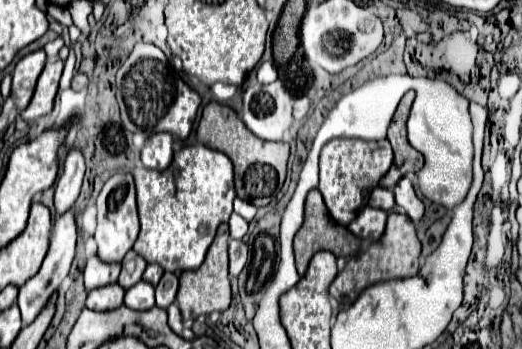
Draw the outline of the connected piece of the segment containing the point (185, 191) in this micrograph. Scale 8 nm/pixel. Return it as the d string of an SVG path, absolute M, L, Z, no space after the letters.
M193 144L177 150L167 170L159 172L141 166L133 170L133 176L141 220L141 232L133 250L147 262L157 262L163 270L177 276L185 270L195 270L205 260L217 226L227 222L233 212L235 184L231 160L205 144Z

